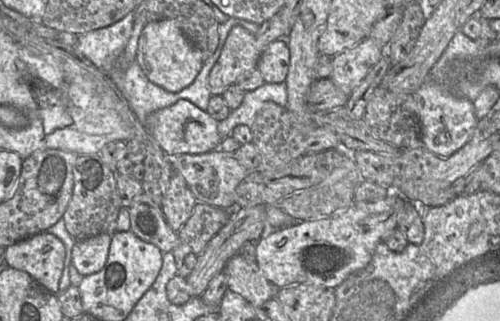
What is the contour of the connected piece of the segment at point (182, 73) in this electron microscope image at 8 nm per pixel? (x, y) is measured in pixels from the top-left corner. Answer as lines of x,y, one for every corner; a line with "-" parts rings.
171,19
145,25
138,40
136,62
152,83
172,93
191,85
203,66
201,55
182,32
180,24

